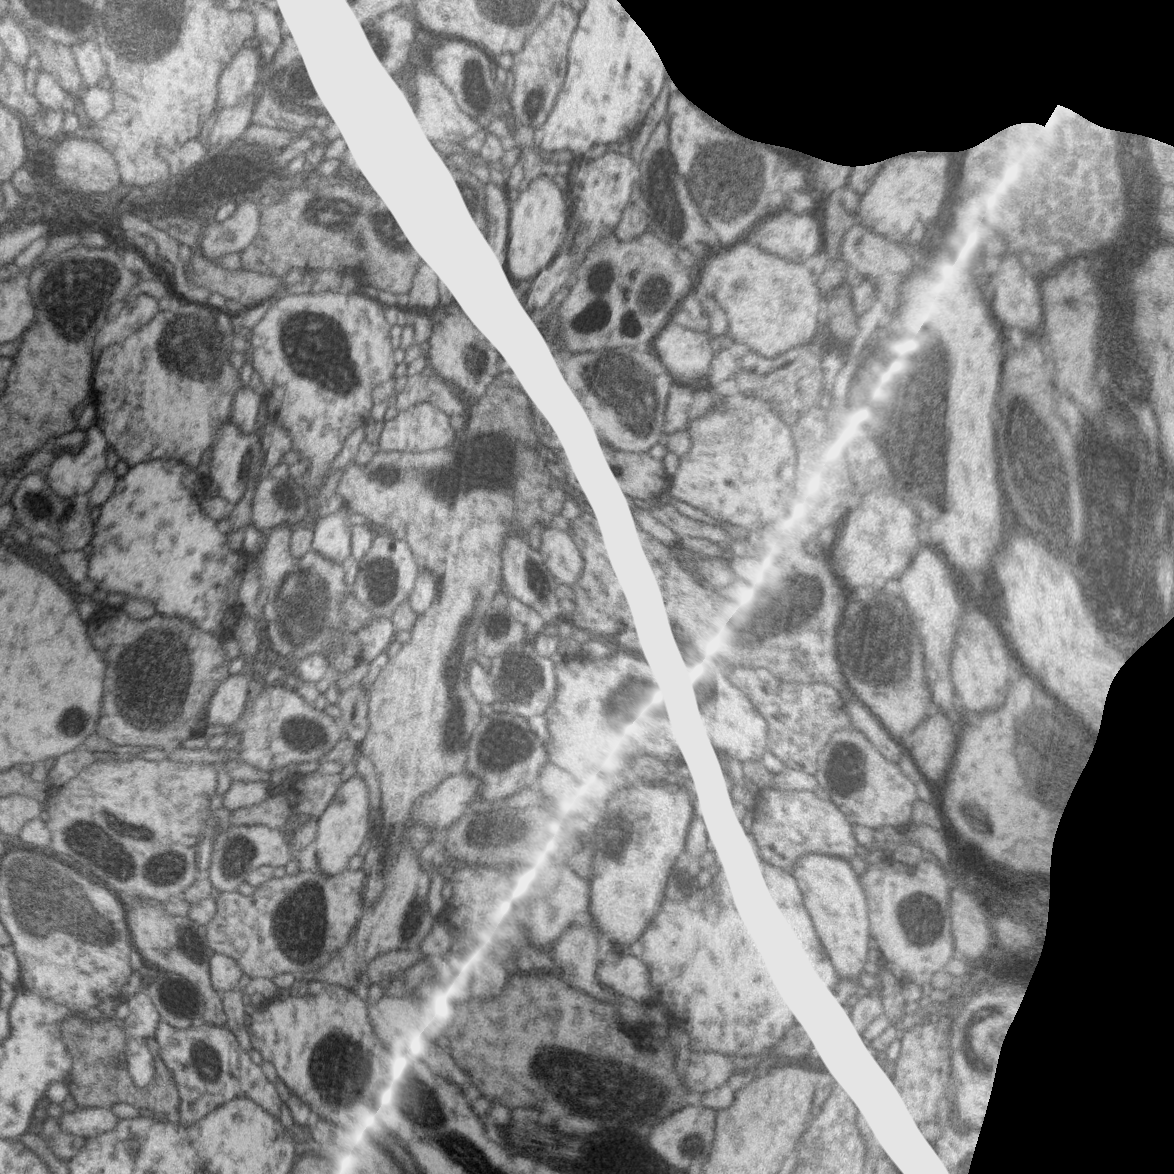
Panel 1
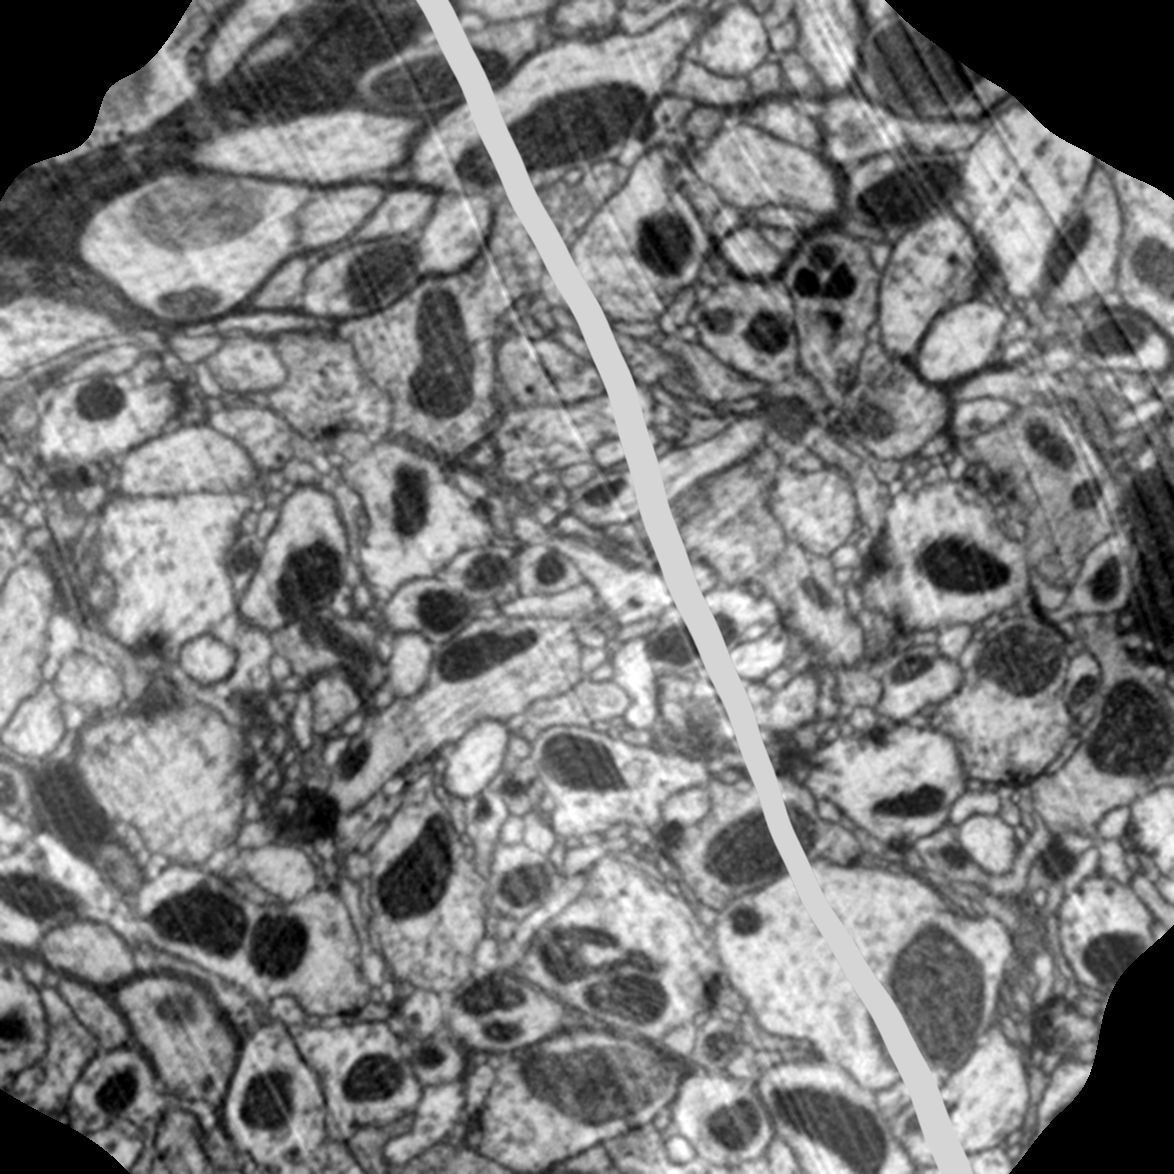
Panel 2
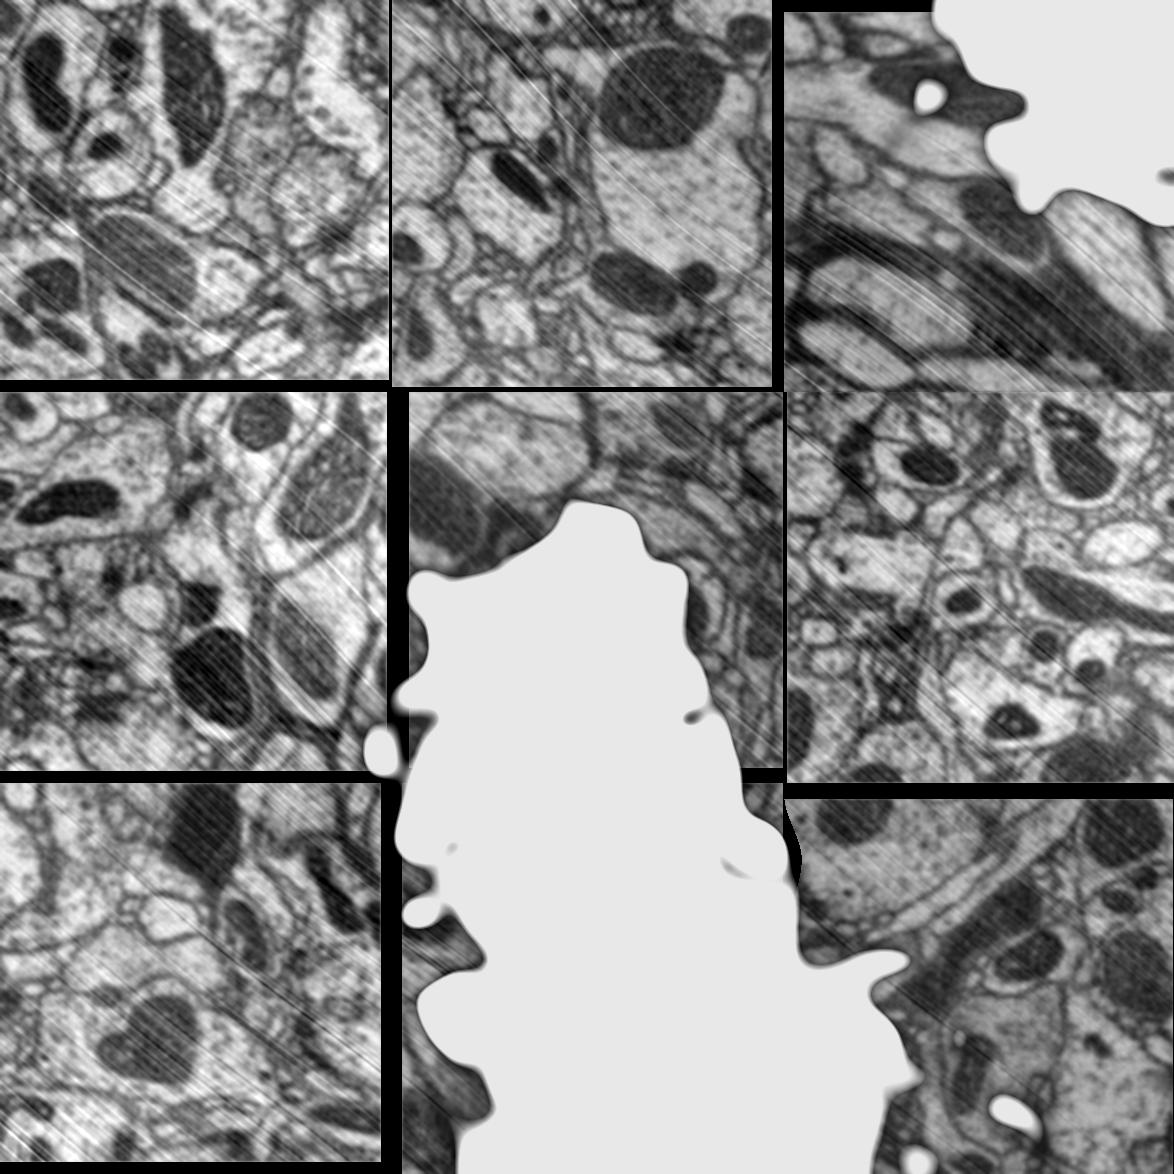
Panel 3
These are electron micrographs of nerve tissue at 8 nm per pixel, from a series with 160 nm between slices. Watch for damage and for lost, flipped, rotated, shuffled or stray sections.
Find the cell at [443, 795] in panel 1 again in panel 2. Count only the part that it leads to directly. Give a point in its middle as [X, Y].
[407, 666]

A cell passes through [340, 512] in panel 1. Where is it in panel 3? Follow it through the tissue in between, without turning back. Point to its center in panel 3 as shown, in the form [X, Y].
[937, 432]

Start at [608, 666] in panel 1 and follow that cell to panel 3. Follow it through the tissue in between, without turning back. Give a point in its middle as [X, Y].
[998, 713]

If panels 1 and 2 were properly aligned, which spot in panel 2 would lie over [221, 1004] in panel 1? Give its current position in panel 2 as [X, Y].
[396, 1023]

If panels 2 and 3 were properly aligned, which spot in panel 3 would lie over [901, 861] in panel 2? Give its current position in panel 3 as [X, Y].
[581, 182]

